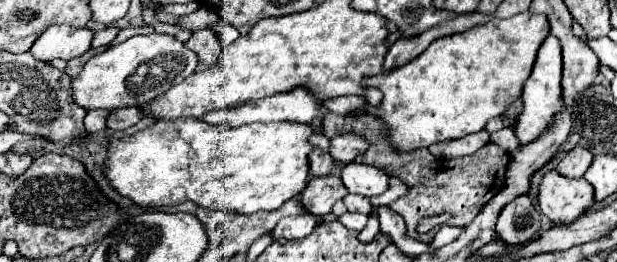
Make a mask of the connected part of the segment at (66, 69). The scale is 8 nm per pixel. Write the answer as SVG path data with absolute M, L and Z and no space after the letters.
M96 48L96 52L94 50L88 50L86 54L82 54L80 58L72 58L72 60L52 60L50 62L50 66L54 66L54 68L58 68L58 70L62 70L64 74L68 74L70 78L74 78L74 76L78 76L80 74L80 70L82 70L82 66L94 56L94 54L98 54L98 52L102 52L102 50L106 50L106 48Z

